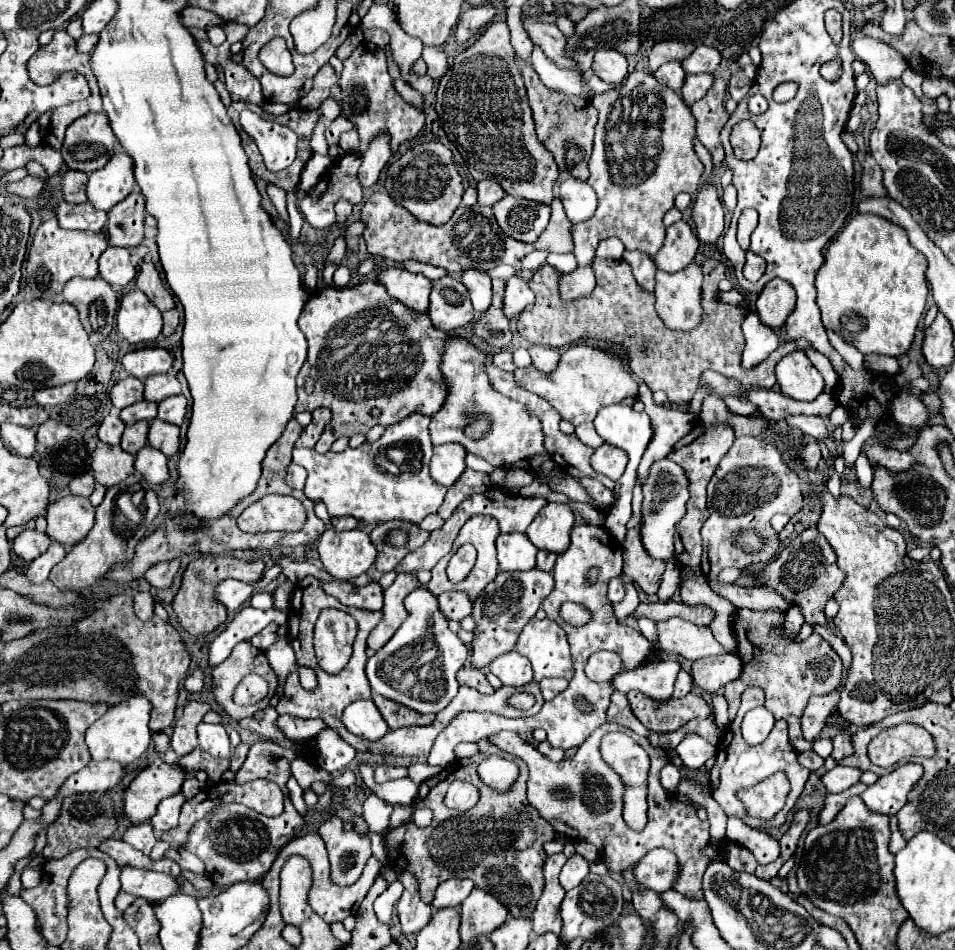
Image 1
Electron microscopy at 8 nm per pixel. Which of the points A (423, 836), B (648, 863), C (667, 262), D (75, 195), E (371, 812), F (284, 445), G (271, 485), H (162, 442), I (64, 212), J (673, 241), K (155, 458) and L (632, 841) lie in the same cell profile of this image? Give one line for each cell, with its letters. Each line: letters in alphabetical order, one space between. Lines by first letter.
A
B
C J
D
E
F G
H
I
K
L

